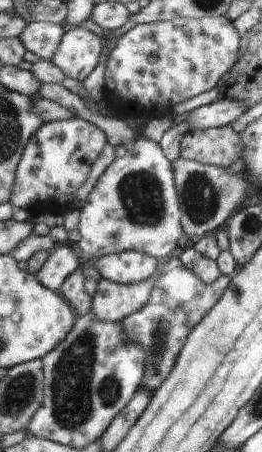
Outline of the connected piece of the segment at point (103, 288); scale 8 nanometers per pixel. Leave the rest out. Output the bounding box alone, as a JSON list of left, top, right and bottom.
[91,277,153,322]

